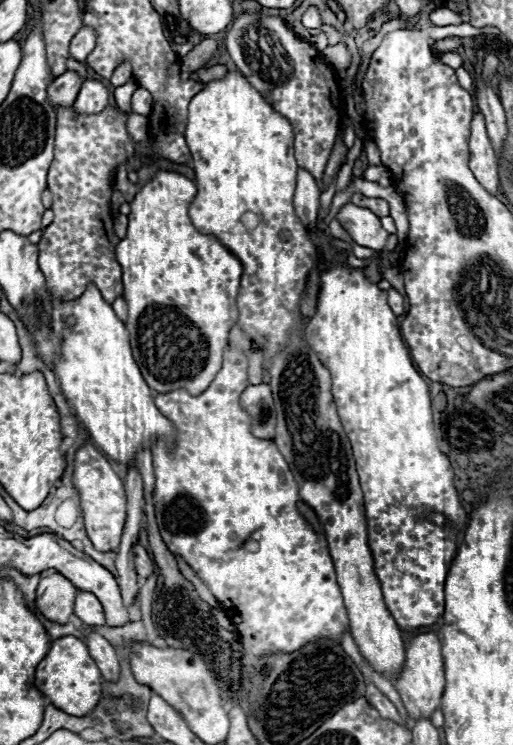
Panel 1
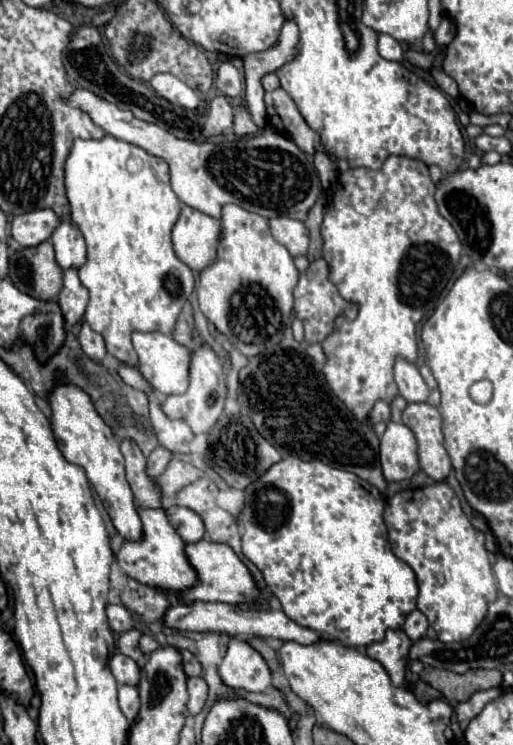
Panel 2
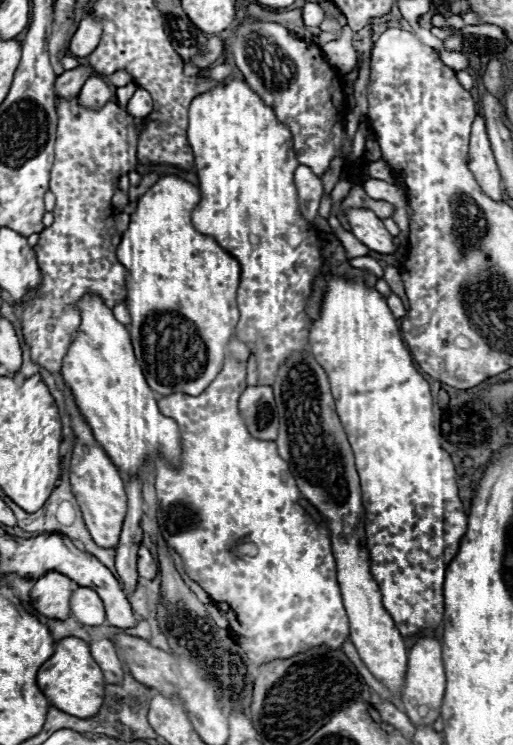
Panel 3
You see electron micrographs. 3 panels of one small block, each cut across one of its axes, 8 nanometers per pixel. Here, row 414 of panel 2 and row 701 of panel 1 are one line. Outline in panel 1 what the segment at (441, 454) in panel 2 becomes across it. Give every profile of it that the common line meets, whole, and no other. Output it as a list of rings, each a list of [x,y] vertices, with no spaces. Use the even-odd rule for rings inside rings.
[[[420,634],[410,640],[406,646],[406,662],[396,680],[396,690],[402,696],[402,702],[408,710],[412,720],[426,718],[430,720],[432,714],[440,708],[440,698],[444,692],[444,660],[440,652],[440,640],[436,634]]]

